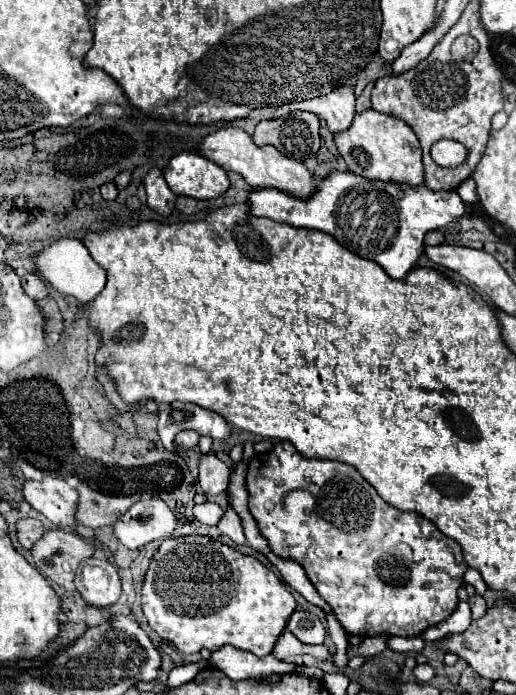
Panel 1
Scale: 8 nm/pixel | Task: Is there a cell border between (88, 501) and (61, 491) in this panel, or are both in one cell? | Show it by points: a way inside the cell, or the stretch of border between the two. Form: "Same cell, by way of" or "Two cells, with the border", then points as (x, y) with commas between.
Two cells, with the border (77, 490), (78, 502), (77, 509), (74, 509), (74, 519), (77, 520), (81, 528)

